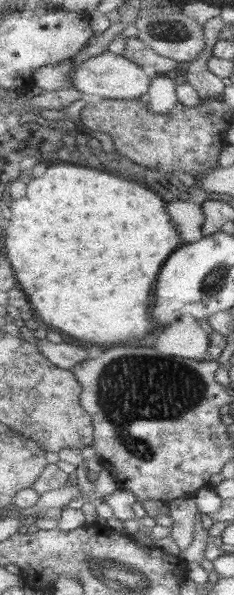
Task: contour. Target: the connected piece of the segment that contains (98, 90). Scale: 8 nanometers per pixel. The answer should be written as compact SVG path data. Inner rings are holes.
M109 50L83 61L72 74L73 86L83 92L85 97L109 100L139 100L146 98L152 79L143 72L141 66L131 62L122 54Z

